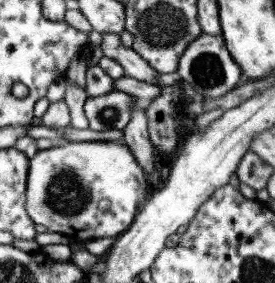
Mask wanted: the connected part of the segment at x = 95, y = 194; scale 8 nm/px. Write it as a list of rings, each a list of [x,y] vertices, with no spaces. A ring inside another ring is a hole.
[[[108,141],[68,142],[43,151],[37,150],[29,159],[24,209],[34,224],[43,225],[48,232],[65,234],[79,243],[91,239],[110,242],[129,227],[139,207],[148,198],[148,184],[145,181],[143,170],[124,144]]]

